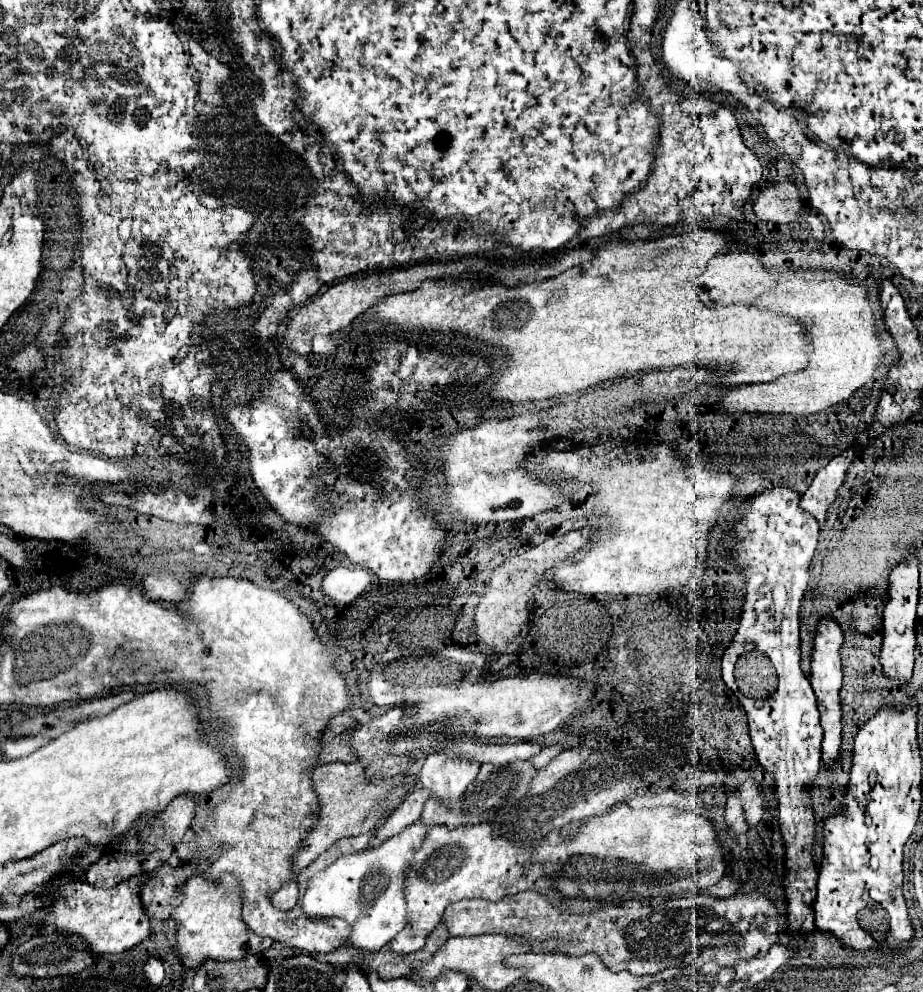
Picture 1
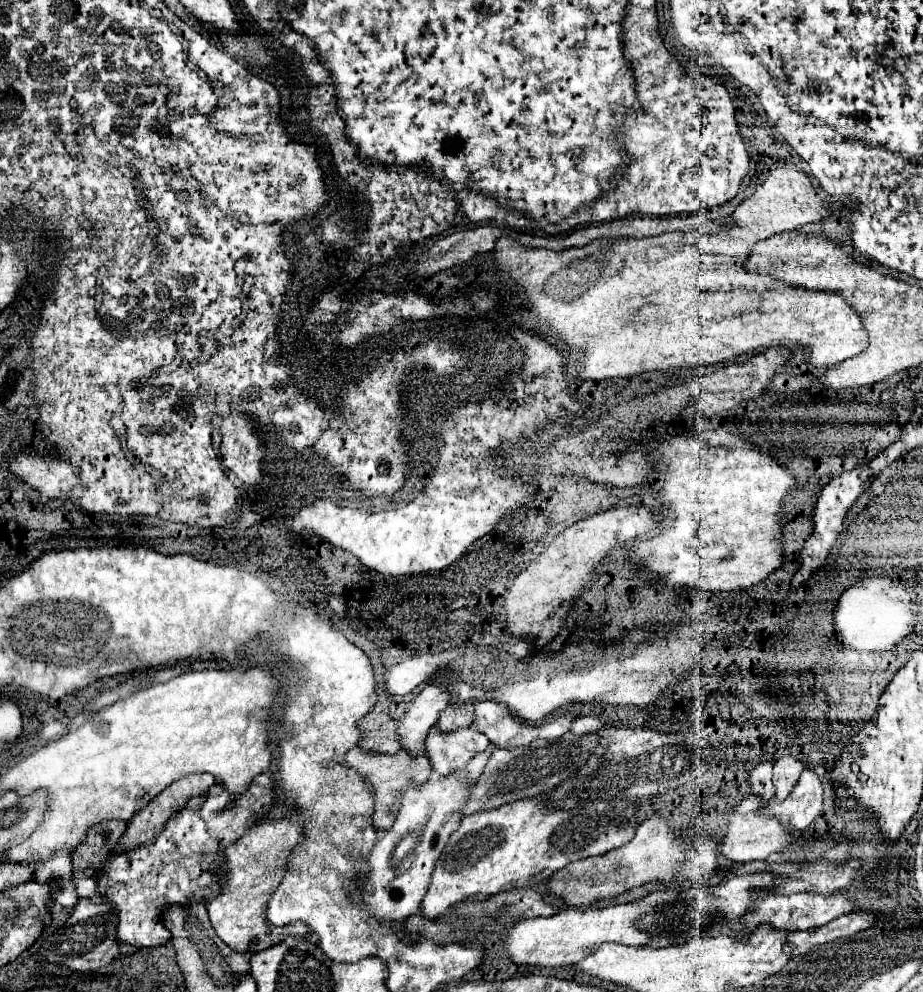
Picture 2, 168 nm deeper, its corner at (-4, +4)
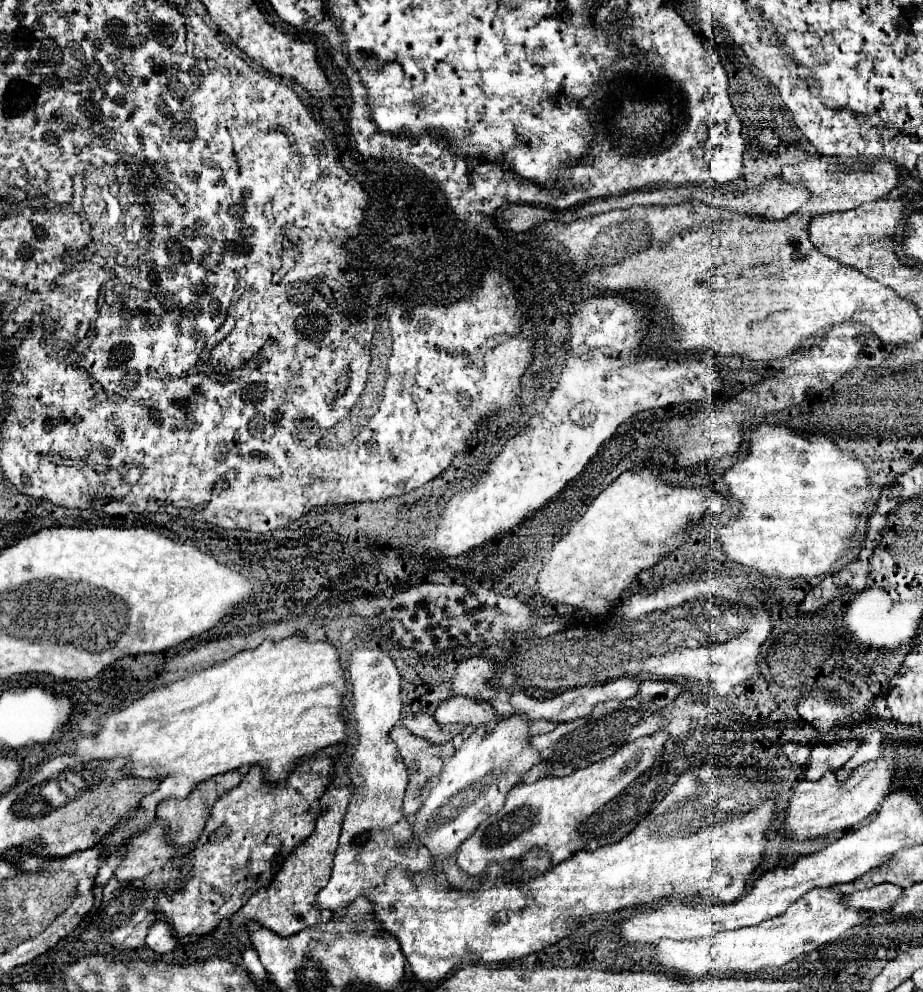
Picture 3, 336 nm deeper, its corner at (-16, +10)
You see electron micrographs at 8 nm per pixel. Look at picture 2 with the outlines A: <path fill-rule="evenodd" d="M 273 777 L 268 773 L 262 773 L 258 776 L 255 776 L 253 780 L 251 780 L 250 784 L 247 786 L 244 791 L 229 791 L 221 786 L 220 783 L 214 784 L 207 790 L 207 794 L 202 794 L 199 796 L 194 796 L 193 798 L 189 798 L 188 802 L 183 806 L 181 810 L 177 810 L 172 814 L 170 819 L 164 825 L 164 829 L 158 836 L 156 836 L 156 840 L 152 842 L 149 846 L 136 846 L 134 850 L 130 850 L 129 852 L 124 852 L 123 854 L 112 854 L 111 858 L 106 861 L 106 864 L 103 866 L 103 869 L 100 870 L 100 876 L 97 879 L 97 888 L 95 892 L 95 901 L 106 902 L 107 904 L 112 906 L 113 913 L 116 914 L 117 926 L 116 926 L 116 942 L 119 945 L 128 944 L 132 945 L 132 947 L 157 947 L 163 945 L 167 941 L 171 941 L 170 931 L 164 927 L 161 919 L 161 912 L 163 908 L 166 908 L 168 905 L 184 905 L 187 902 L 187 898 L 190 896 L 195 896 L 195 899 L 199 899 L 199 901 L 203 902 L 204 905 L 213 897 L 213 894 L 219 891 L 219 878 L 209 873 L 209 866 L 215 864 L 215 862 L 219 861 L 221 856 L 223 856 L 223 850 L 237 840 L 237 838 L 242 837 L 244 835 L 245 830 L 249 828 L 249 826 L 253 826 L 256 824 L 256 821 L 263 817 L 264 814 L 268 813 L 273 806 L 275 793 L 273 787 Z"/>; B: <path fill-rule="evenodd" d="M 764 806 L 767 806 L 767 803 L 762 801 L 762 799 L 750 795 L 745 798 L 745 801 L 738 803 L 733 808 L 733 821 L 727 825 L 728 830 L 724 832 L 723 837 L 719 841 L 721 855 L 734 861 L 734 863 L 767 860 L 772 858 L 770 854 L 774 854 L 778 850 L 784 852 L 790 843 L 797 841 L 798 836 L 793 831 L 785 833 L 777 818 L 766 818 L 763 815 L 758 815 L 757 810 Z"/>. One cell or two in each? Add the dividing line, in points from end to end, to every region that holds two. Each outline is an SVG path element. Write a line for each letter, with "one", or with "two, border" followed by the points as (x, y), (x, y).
A: one
B: one

